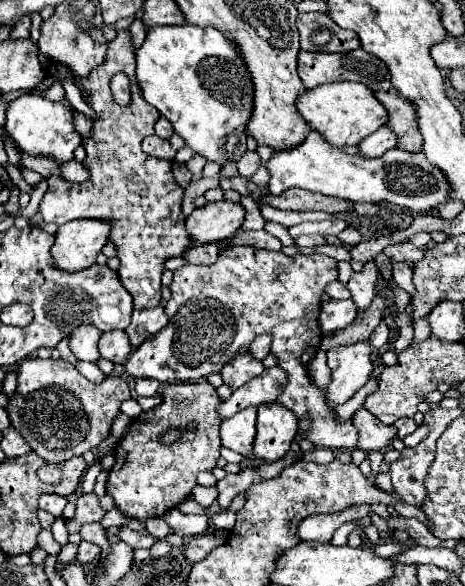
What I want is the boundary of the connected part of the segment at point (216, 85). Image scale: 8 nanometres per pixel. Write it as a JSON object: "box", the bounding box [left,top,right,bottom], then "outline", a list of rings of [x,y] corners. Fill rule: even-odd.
{"box":[136,26,252,166],"outline":[[[156,26],[150,28],[142,48],[136,52],[136,74],[144,92],[144,100],[152,104],[172,126],[174,132],[186,142],[194,154],[204,156],[208,162],[216,162],[220,166],[228,162],[238,162],[246,152],[246,124],[252,116],[252,76],[236,50],[234,42],[230,42],[216,28],[200,28],[200,26]]]}

